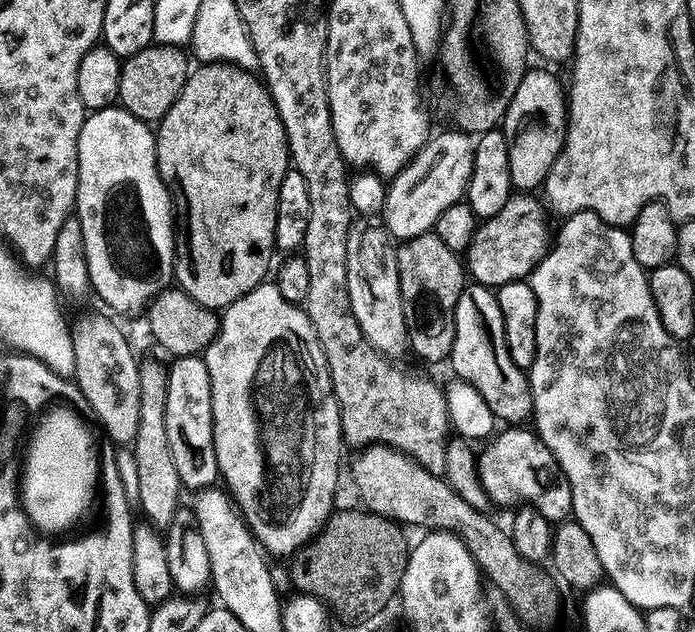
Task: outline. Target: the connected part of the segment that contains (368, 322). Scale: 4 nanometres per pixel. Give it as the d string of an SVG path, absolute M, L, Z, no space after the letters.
M356 218L346 242L346 266L350 308L365 336L389 357L408 356L408 327L398 278L397 241L376 218Z

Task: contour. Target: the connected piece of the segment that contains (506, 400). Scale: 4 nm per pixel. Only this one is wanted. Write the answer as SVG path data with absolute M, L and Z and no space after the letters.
M465 283L458 298L451 364L455 375L473 384L501 421L508 420L504 422L516 426L531 417L532 387L528 384L528 373L516 365L514 358L510 358L502 310L498 310L495 291L486 284Z

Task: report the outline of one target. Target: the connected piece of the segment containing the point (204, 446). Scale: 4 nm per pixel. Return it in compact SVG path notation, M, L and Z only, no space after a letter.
M203 355L177 356L167 365L168 385L166 386L166 442L170 454L174 454L174 466L185 489L211 488L217 483L220 467L214 450L214 406L210 390L210 370L206 370Z

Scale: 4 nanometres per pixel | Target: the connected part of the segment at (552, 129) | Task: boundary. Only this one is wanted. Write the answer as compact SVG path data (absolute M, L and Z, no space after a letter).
M529 67L518 82L502 121L510 150L510 182L517 193L535 193L550 174L568 133L568 101L565 85L563 88L559 78L544 68Z

